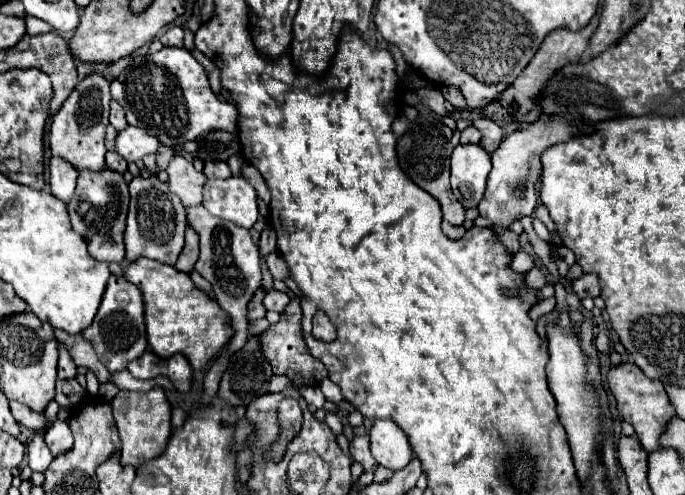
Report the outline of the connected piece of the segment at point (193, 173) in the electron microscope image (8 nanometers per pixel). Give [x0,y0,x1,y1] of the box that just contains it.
[168,154,206,208]

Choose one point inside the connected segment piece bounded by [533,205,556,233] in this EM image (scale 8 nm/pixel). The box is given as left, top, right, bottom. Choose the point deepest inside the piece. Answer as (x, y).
(541, 213)

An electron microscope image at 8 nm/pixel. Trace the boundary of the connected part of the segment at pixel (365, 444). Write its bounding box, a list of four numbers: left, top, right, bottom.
[350,434,376,472]

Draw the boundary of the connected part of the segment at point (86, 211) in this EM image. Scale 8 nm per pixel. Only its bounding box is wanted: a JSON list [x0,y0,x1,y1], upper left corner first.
[68,168,128,262]

